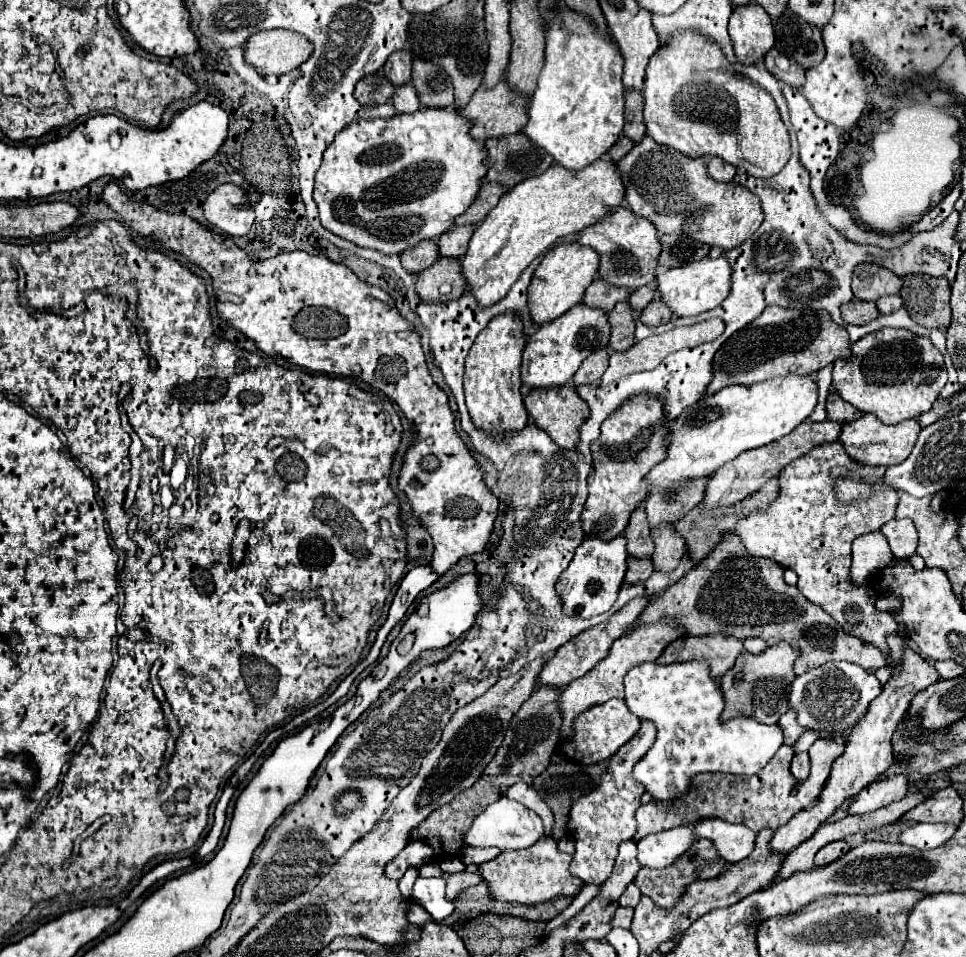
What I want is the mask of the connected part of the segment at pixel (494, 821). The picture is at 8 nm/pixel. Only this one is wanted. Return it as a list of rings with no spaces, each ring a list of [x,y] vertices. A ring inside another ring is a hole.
[[[501,796],[497,802],[489,804],[471,824],[471,828],[467,832],[463,832],[461,842],[469,848],[489,848],[489,846],[497,846],[501,850],[521,850],[527,846],[533,846],[539,838],[543,836],[543,822],[541,818],[525,808],[523,804]]]

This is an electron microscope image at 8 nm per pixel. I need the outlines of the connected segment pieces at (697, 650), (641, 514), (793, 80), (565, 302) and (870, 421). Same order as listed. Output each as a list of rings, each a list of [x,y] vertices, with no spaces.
[[[707,634],[707,636],[681,636],[671,642],[659,656],[659,664],[687,662],[687,660],[707,660],[711,666],[711,676],[721,678],[733,668],[735,658],[743,652],[743,642],[727,634]]]
[[[639,506],[629,520],[629,526],[625,528],[623,536],[627,538],[627,552],[631,556],[651,556],[653,554],[653,540],[651,540],[651,526],[647,522],[645,508]]]
[[[769,50],[765,54],[765,66],[779,80],[783,80],[783,82],[787,82],[787,84],[791,84],[795,88],[803,86],[803,82],[805,82],[805,70],[795,60],[780,52],[777,56],[775,50]]]
[[[577,242],[559,244],[551,248],[541,260],[541,264],[537,266],[529,286],[529,308],[533,320],[537,324],[551,322],[559,318],[563,312],[567,312],[569,308],[573,308],[575,304],[579,304],[583,300],[587,286],[597,276],[597,270],[599,270],[599,254],[593,248],[581,246]]]
[[[863,414],[859,420],[843,424],[839,440],[843,442],[847,454],[861,464],[893,466],[893,464],[903,462],[911,454],[911,450],[917,442],[919,430],[921,430],[921,426],[915,418],[901,422],[901,424],[895,424],[895,426],[887,426],[887,424],[881,424],[879,418],[875,418],[875,414]]]

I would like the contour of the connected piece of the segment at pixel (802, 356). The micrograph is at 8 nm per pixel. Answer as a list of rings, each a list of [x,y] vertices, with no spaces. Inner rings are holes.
[[[767,306],[759,318],[749,322],[743,330],[735,332],[715,354],[713,360],[713,380],[707,386],[707,394],[715,394],[725,386],[731,384],[755,384],[763,382],[775,376],[787,376],[787,374],[813,374],[819,368],[839,360],[839,358],[849,358],[851,356],[851,346],[849,346],[849,334],[845,326],[839,326],[833,322],[833,318],[827,314],[827,310],[789,310],[781,306]]]

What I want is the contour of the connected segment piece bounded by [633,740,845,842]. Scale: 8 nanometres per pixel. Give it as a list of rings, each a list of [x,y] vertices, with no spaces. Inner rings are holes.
[[[817,740],[809,748],[811,756],[811,774],[807,780],[797,782],[791,774],[790,766],[794,757],[794,749],[791,746],[781,746],[771,758],[771,762],[755,776],[733,776],[733,774],[721,774],[721,772],[705,772],[697,774],[691,780],[691,790],[683,798],[677,798],[675,802],[649,802],[641,804],[637,810],[637,822],[639,830],[635,834],[635,842],[645,838],[647,834],[657,834],[675,826],[695,824],[703,818],[721,818],[733,824],[745,824],[753,832],[759,832],[763,828],[777,830],[779,826],[787,824],[797,812],[809,808],[821,794],[831,764],[835,758],[839,758],[845,750],[845,744],[841,740]],[[791,790],[797,790],[797,794],[791,794]]]

